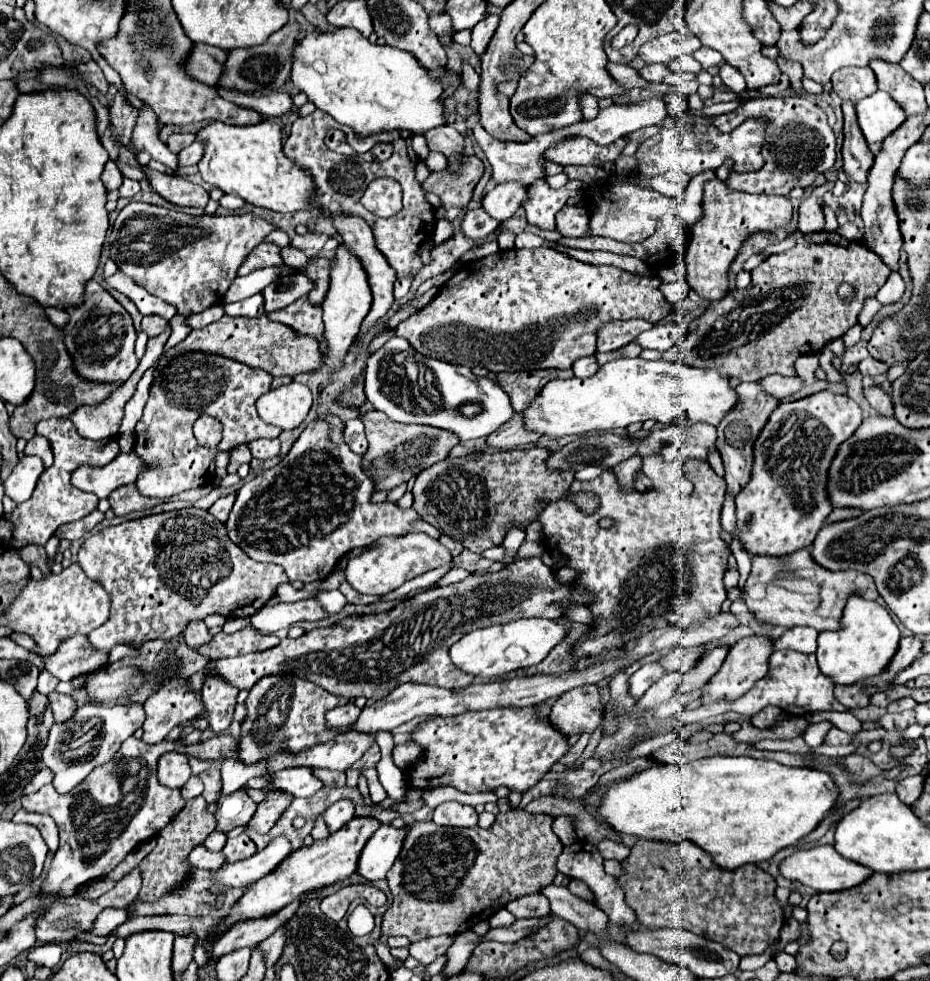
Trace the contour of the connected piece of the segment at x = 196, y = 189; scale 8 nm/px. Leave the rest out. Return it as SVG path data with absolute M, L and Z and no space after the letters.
M141 166L141 170L149 178L149 184L153 186L153 190L167 202L177 206L199 206L199 208L207 206L209 192L199 184L193 184L187 178L181 178L175 174L171 176L161 174L157 170L151 170L149 166Z

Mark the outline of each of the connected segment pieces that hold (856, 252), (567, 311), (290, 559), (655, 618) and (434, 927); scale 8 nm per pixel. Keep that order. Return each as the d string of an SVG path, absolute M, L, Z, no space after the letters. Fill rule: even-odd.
M795 230L793 248L785 254L771 256L753 268L753 282L747 290L731 290L725 298L709 304L709 308L689 324L689 336L663 352L663 360L683 362L695 368L715 368L729 378L743 382L755 382L771 374L795 376L795 360L805 354L819 354L831 340L843 338L843 334L853 328L863 310L863 302L873 298L877 290L887 282L891 270L881 262L881 258L861 242L851 242L837 232L811 232L803 234ZM849 282L855 286L857 294L851 304L843 304L837 296L837 286Z
M553 248L499 250L481 260L461 264L457 274L445 282L439 296L423 310L401 322L395 334L409 340L417 352L429 358L469 368L483 366L495 374L571 368L577 358L597 352L597 330L605 322L631 318L643 318L653 324L661 322L673 306L659 292L659 284L659 276L635 276L615 266L583 264Z
M327 414L301 432L277 466L263 470L239 488L225 528L233 544L249 558L279 564L285 568L289 582L301 580L303 584L325 580L343 554L357 546L369 546L381 536L409 532L441 536L413 508L401 510L397 504L373 504L371 494L373 482L361 468L361 456L353 454L343 442L343 422Z
M687 462L685 476L695 484L691 498L685 502L675 502L673 498L667 498L667 494L655 490L647 490L643 494L623 494L615 474L611 470L605 470L595 480L575 480L571 484L573 492L595 492L601 498L601 506L595 514L583 514L567 498L551 502L541 512L539 522L543 522L547 548L551 552L567 556L569 566L581 572L577 584L587 588L595 596L595 602L589 608L595 616L597 626L591 628L591 632L579 642L579 646L575 648L575 658L605 654L609 648L623 648L627 640L639 638L655 628L663 628L665 624L687 626L705 618L713 618L713 614L721 610L721 604L727 598L723 574L731 556L719 536L719 518L725 500L725 480L719 478L707 462ZM601 518L611 518L615 524L611 528L599 528Z
M521 808L519 810L511 810L507 814L497 814L493 826L487 828L487 830L483 830L479 826L475 826L475 828L445 828L445 826L437 826L435 822L415 822L415 824L411 824L411 828L409 828L409 832L405 836L401 854L399 854L399 858L395 860L393 868L387 874L389 890L393 894L393 904L383 914L383 934L385 936L407 936L409 942L417 942L417 940L423 940L423 938L429 938L429 936L439 936L439 934L451 934L451 936L453 934L461 934L461 932L469 930L473 926L473 922L477 924L479 920L487 920L491 914L501 910L513 898L539 892L543 886L551 884L553 878L557 876L555 864L557 864L557 858L559 858L559 854L563 850L563 844L555 836L555 832L551 830L551 824L553 824L553 816L549 816L549 814L531 814L531 812L525 812Z

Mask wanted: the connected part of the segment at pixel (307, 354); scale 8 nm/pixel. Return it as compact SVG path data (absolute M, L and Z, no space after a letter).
M265 314L259 318L231 318L223 316L221 320L201 328L191 330L191 334L169 352L167 358L191 350L203 350L209 354L221 354L233 360L239 360L247 366L261 368L271 376L295 376L301 372L311 372L321 366L321 354L317 350L317 342L311 336L299 336L297 332L289 330L285 324L271 322Z

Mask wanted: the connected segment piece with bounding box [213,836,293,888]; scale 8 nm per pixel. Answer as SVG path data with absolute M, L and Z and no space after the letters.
M279 836L279 838L271 840L255 856L241 860L241 862L225 864L221 870L213 872L213 878L231 888L251 886L251 882L257 882L265 874L271 874L291 852L293 852L291 842L285 836Z

